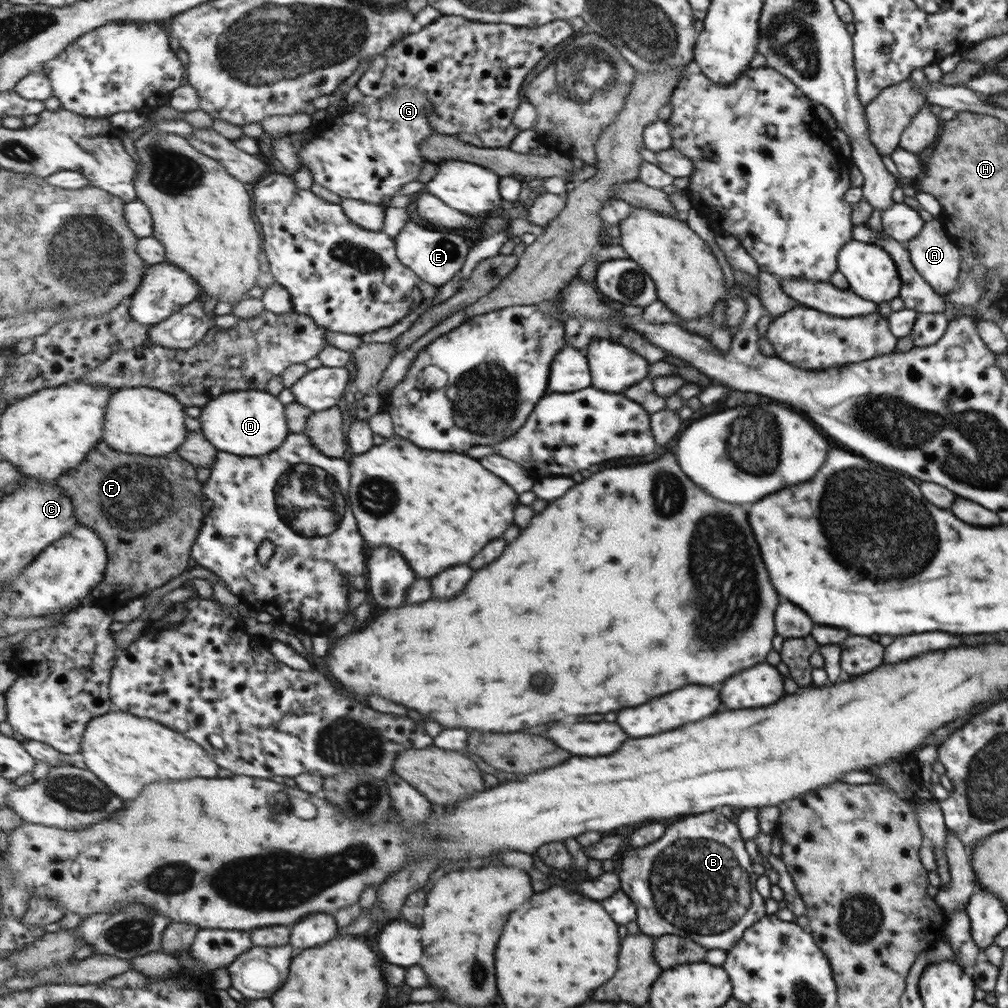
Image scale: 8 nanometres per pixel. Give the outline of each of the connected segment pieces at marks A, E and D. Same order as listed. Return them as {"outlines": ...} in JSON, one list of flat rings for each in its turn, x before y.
{"outlines":[[[936,218,923,222,921,231,907,242,906,251,913,268,937,295,942,296,957,290,956,281,961,276,959,252]],[[409,222,405,225,396,239,397,255,401,262,413,269,422,281,437,288,444,287,460,272,465,260,467,260,470,248,472,247,467,244,463,236,433,232,433,230,427,230,415,222]],[[235,390,214,398,201,408,203,434,218,451,237,456,265,456,282,447,290,435,286,406,263,390]]]}

